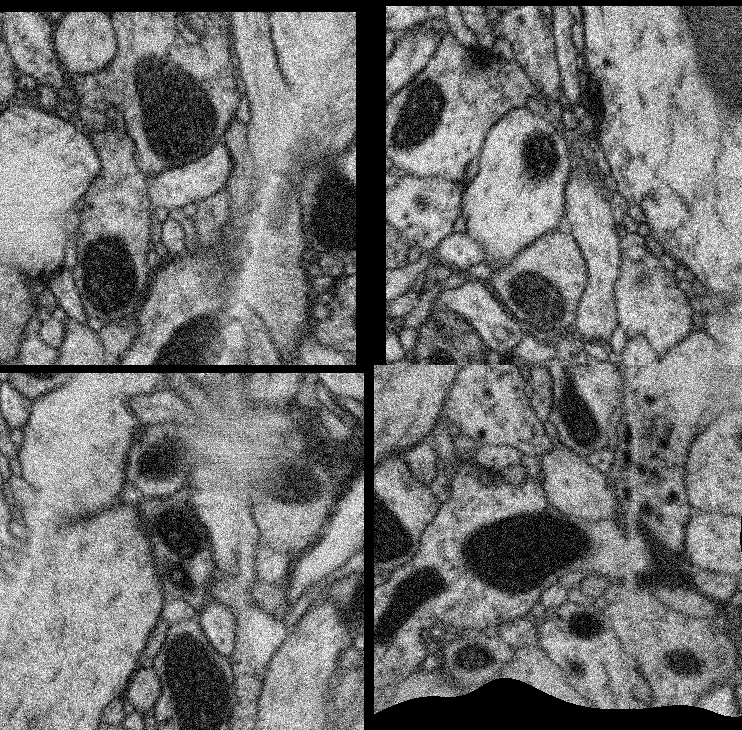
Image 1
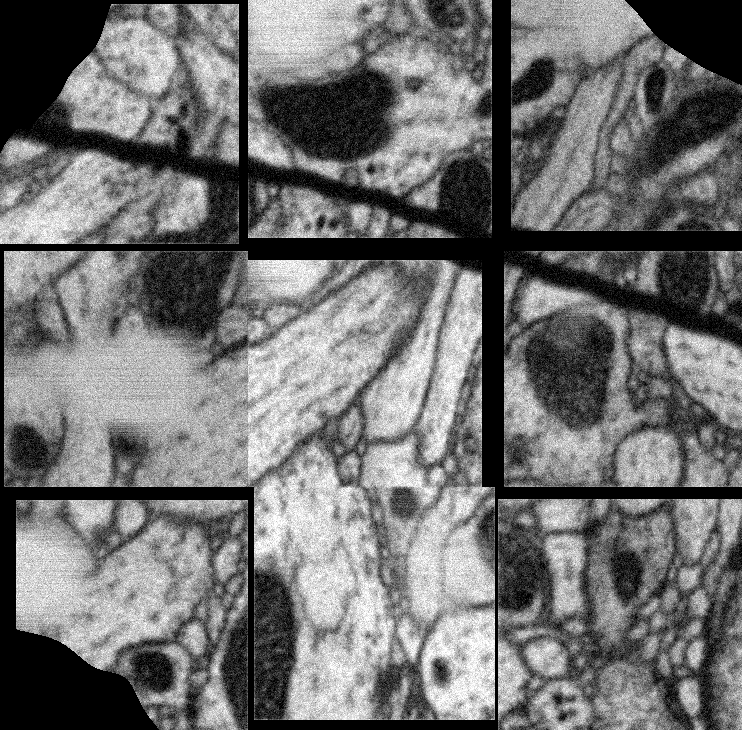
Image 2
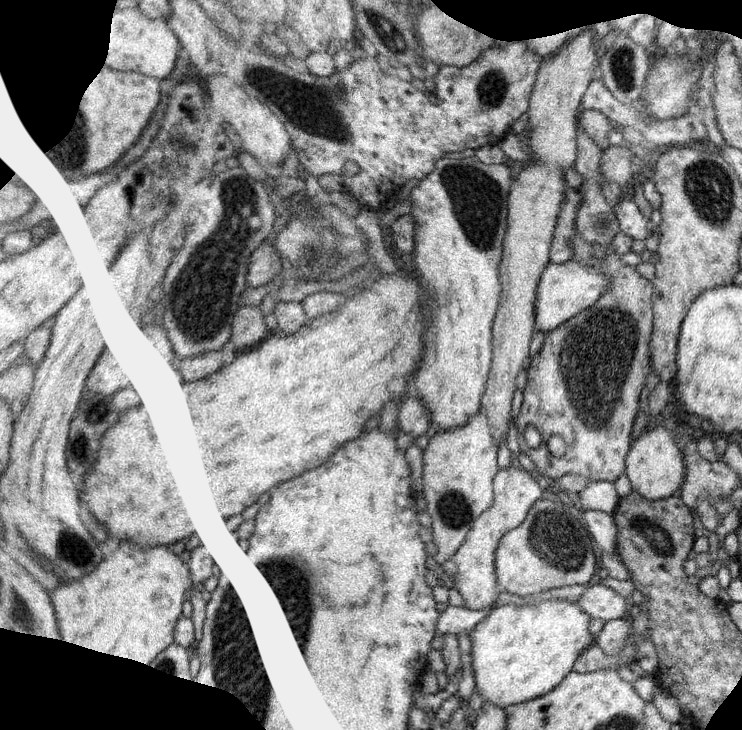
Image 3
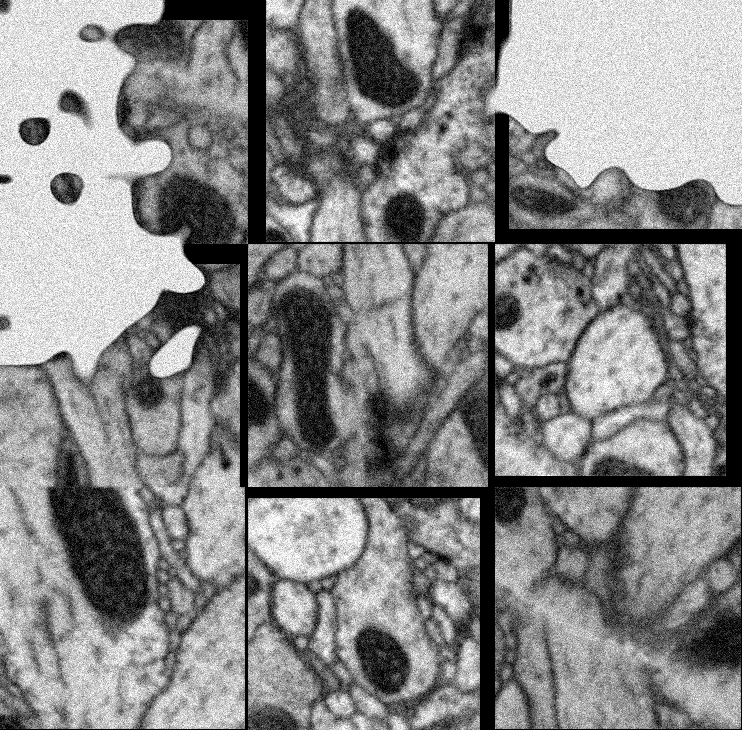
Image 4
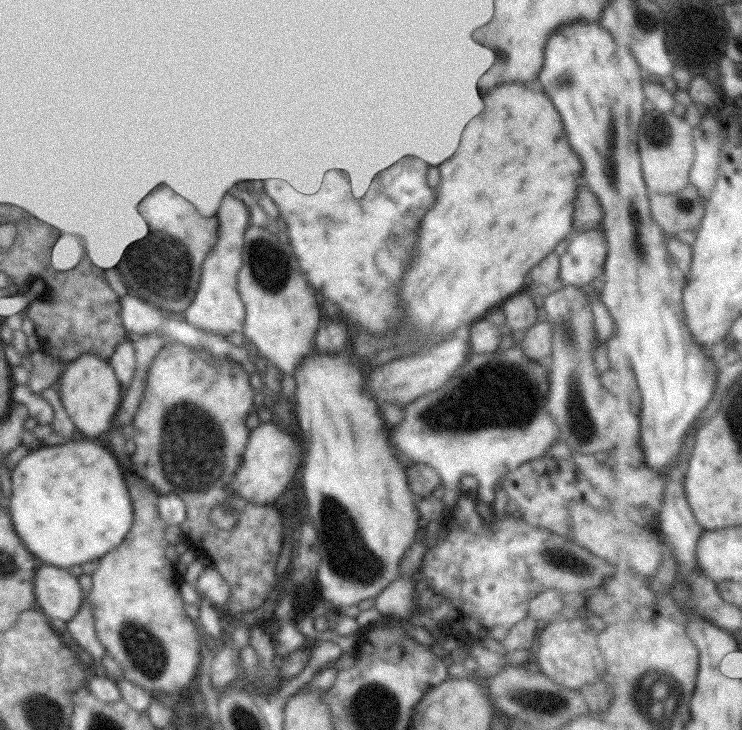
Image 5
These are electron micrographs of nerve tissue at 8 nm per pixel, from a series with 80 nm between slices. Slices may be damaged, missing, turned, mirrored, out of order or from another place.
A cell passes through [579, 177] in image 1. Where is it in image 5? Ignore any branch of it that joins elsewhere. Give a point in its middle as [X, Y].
[218, 309]

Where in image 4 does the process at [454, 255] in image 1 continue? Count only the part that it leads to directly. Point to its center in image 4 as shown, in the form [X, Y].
[567, 436]

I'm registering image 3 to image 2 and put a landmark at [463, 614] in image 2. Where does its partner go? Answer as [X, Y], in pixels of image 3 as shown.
[525, 598]

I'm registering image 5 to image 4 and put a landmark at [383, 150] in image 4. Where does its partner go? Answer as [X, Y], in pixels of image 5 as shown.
[358, 634]

